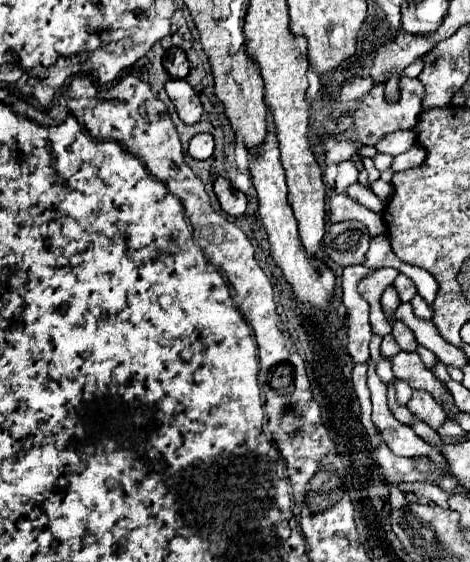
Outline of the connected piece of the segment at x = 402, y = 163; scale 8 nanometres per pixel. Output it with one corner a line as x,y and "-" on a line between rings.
419,144
411,146
407,152
399,154
393,158
393,164
391,164
391,170
393,172
401,172
401,170
409,170
409,168
415,168
419,164
423,164
425,160
425,148
421,148

